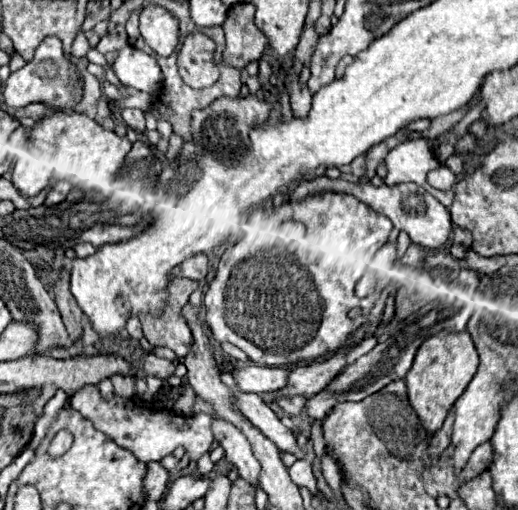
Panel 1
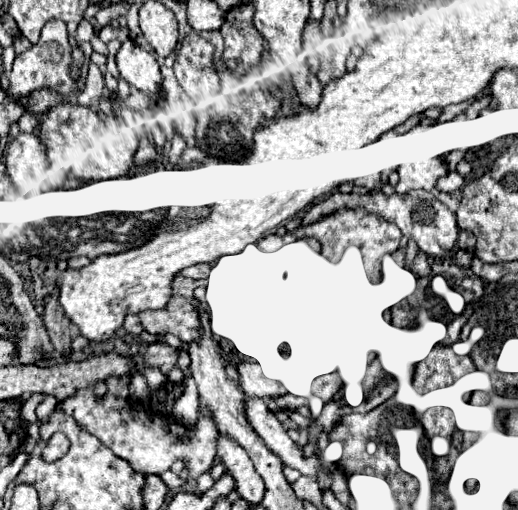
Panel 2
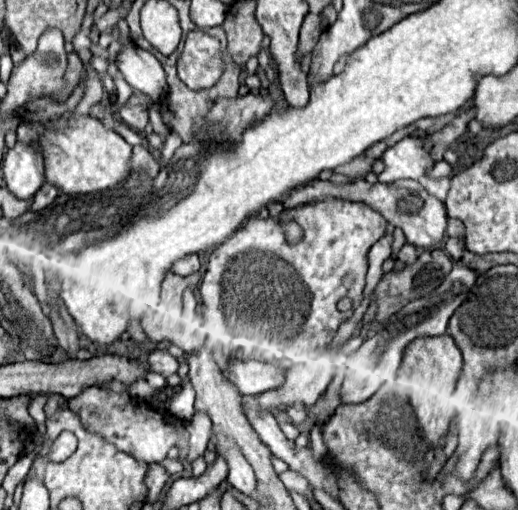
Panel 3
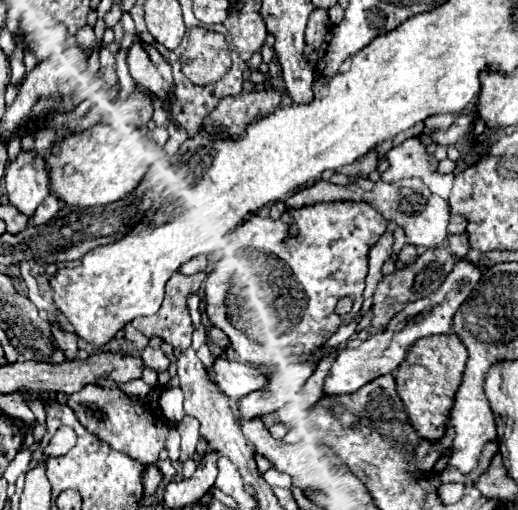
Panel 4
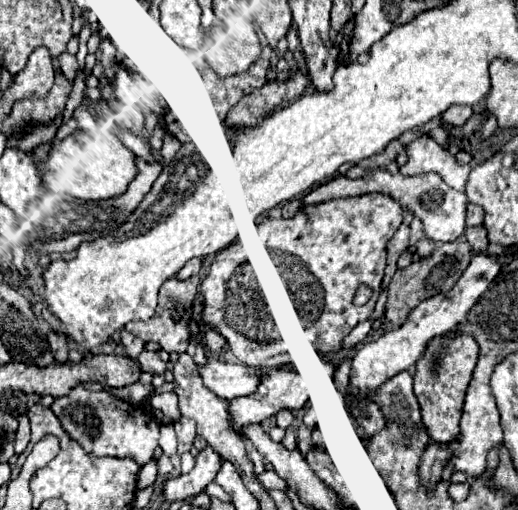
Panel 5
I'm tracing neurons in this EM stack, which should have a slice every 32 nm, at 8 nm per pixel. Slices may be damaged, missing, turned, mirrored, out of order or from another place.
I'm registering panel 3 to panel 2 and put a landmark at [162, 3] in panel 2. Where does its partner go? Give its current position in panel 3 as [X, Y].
[165, 1]

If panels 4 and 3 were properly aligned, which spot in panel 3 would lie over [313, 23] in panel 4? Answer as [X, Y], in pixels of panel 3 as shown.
[307, 24]

